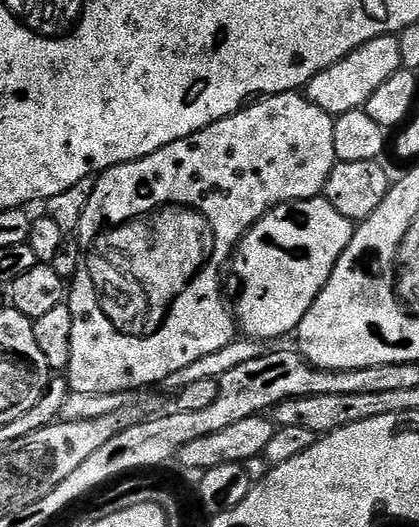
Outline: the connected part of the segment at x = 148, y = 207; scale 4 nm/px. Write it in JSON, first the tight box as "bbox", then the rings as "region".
{"bbox":[67,36,403,394],"region":[[[376,36],[371,42],[363,42],[351,54],[339,58],[339,62],[332,64],[327,70],[319,70],[315,78],[311,78],[307,85],[307,93],[313,100],[301,96],[300,91],[277,92],[274,96],[267,96],[242,106],[238,112],[233,112],[227,118],[191,134],[187,138],[179,138],[159,150],[155,154],[147,154],[138,160],[108,168],[97,176],[97,185],[91,194],[91,202],[87,202],[87,210],[83,210],[81,227],[79,229],[79,243],[81,245],[81,266],[71,281],[67,292],[67,303],[71,310],[71,362],[67,369],[67,379],[70,392],[79,394],[119,394],[120,392],[136,393],[136,388],[149,388],[152,384],[164,385],[175,370],[183,370],[183,366],[191,366],[199,358],[207,358],[207,354],[215,354],[215,350],[223,350],[235,338],[235,316],[225,305],[221,297],[221,267],[230,263],[231,257],[237,251],[246,232],[258,224],[273,208],[281,204],[293,204],[296,200],[311,200],[320,197],[325,190],[325,183],[331,170],[337,165],[335,154],[335,126],[334,118],[348,112],[360,112],[364,109],[367,98],[391,78],[391,74],[402,71],[401,59],[403,53],[399,50],[397,36]]]}

